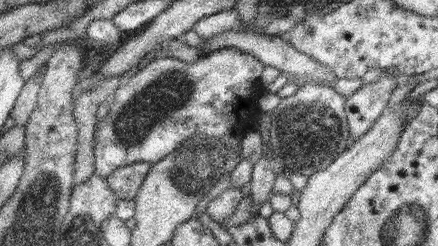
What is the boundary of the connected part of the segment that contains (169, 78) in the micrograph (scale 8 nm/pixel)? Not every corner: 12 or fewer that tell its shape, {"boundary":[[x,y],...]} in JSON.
{"boundary":[[236,47],[152,57],[96,120],[93,173],[156,163],[196,133],[222,174],[261,112]]}

